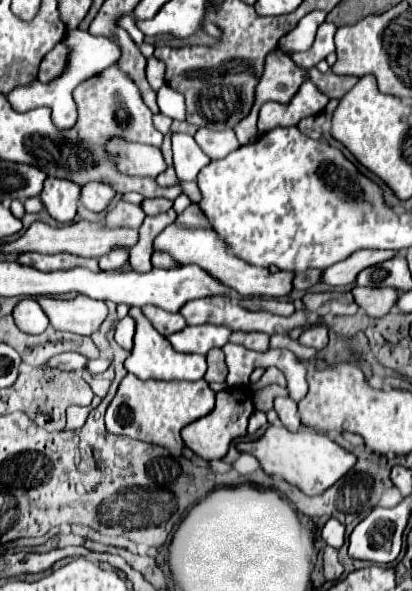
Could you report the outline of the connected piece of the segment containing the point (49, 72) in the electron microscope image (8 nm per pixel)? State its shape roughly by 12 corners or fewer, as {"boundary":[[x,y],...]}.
{"boundary":[[58,43],[40,63],[38,81],[50,83],[68,65],[68,47]]}

